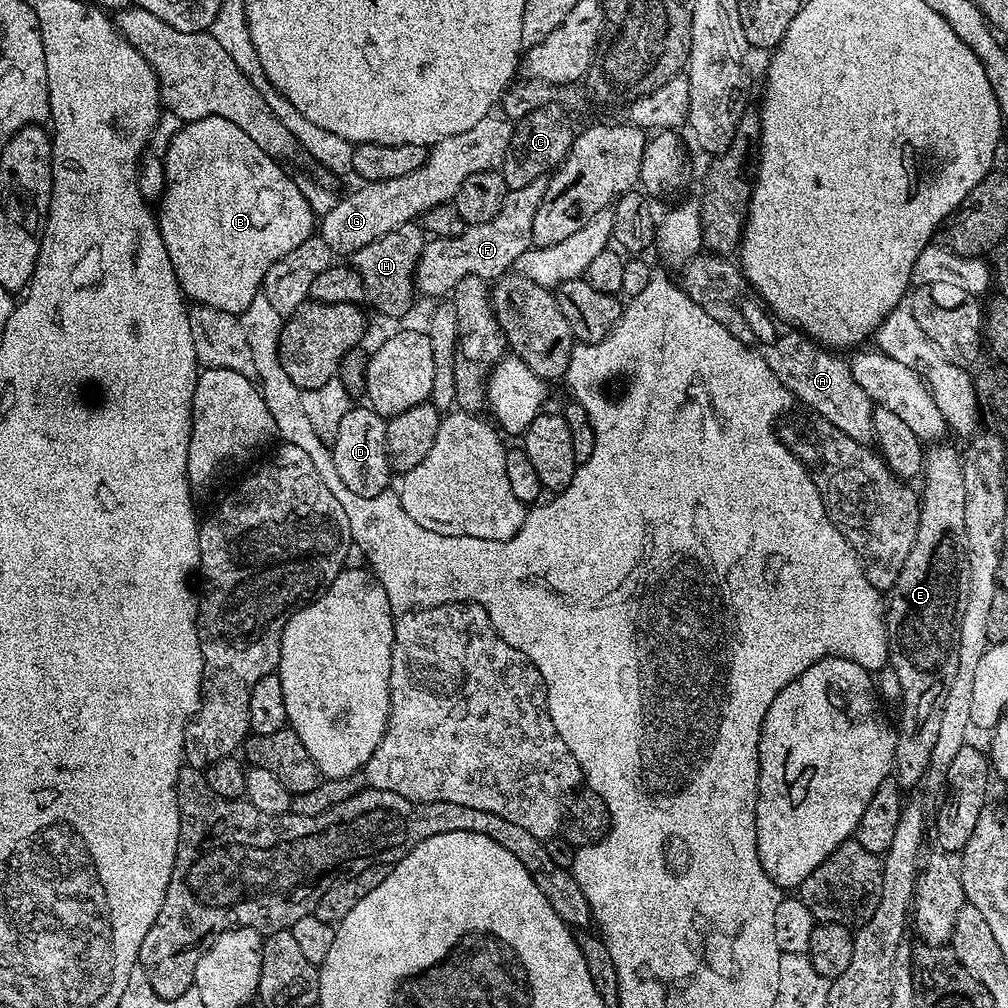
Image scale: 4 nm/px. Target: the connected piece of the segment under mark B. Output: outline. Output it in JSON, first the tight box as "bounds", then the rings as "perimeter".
{"bounds":[158,116,317,314],"perimeter":[[[211,116],[201,120],[187,121],[173,135],[168,152],[165,153],[162,159],[166,186],[163,196],[158,201],[158,207],[160,207],[160,212],[158,208],[158,223],[162,234],[162,242],[166,246],[166,254],[174,266],[176,280],[180,283],[180,291],[184,293],[189,301],[205,304],[214,310],[226,310],[237,314],[244,312],[246,306],[250,306],[250,302],[254,302],[254,298],[261,295],[266,270],[270,270],[270,266],[274,266],[274,262],[278,262],[278,258],[290,254],[290,250],[294,250],[294,246],[302,246],[302,242],[309,240],[317,231],[317,213],[313,212],[310,202],[304,197],[303,187],[299,183],[296,185],[284,173],[285,165],[274,159],[270,154],[266,154],[266,150],[262,150],[262,146],[258,146],[258,142],[254,142],[254,138],[250,138],[250,134],[246,134],[246,130],[238,130],[238,126],[234,126],[234,122],[226,122],[226,118]]]}

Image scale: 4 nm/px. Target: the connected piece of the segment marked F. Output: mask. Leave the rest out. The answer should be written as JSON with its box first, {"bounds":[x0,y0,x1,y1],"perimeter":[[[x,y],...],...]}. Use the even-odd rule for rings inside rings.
{"bounds":[414,179,548,298],"perimeter":[[[542,179],[530,182],[530,186],[511,189],[502,202],[502,210],[498,210],[490,222],[465,227],[458,238],[429,239],[420,255],[414,277],[419,295],[421,292],[424,296],[444,298],[451,293],[453,286],[467,276],[477,276],[492,282],[505,275],[515,265],[518,254],[533,247],[534,214],[538,214],[538,206],[542,206],[542,194],[546,194],[547,185],[548,180]]]}

